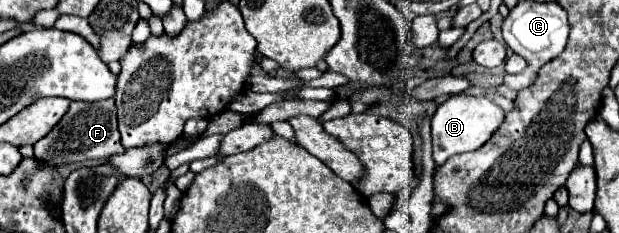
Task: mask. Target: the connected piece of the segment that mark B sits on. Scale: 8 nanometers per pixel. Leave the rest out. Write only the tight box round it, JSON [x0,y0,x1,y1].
[432,95,504,165]

